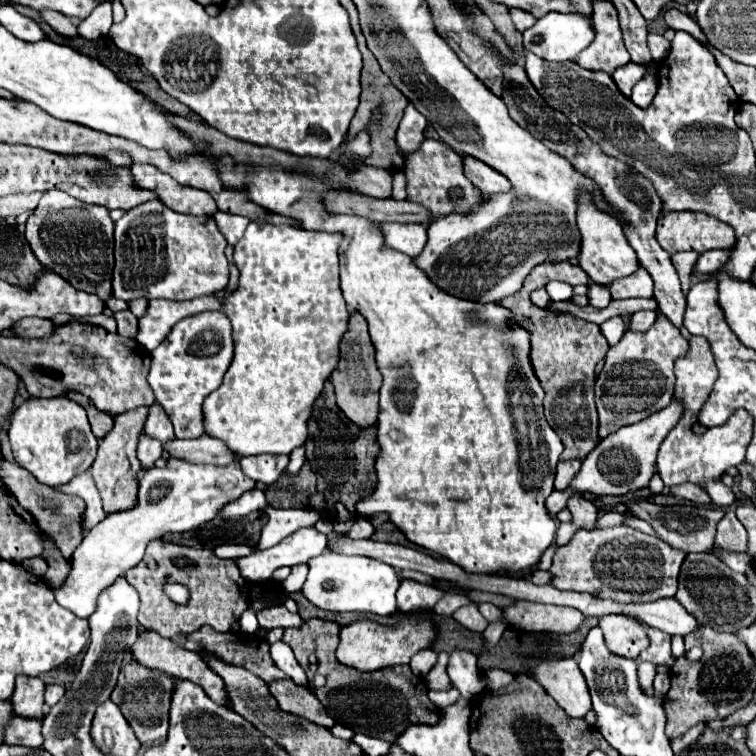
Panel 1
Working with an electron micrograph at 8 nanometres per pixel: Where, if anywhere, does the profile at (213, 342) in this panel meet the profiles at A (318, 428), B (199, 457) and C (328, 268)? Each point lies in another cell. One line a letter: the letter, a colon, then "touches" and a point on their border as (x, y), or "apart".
A: apart
B: touches (188, 438)
C: touches (231, 358)

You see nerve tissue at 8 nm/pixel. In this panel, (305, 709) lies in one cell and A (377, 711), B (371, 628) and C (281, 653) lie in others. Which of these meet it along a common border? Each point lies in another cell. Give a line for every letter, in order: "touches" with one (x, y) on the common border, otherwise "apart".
A: touches (322, 704)
B: apart
C: touches (297, 683)

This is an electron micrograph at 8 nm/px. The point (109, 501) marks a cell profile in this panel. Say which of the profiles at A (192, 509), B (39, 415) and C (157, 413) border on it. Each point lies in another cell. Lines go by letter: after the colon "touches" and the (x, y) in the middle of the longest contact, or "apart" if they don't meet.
A: touches (133, 504)
B: touches (96, 454)
C: touches (146, 419)

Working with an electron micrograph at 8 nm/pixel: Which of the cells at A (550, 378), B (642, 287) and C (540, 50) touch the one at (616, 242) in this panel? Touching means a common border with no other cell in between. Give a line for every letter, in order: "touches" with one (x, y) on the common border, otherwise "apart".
A: touches (582, 269)
B: touches (623, 277)
C: apart

